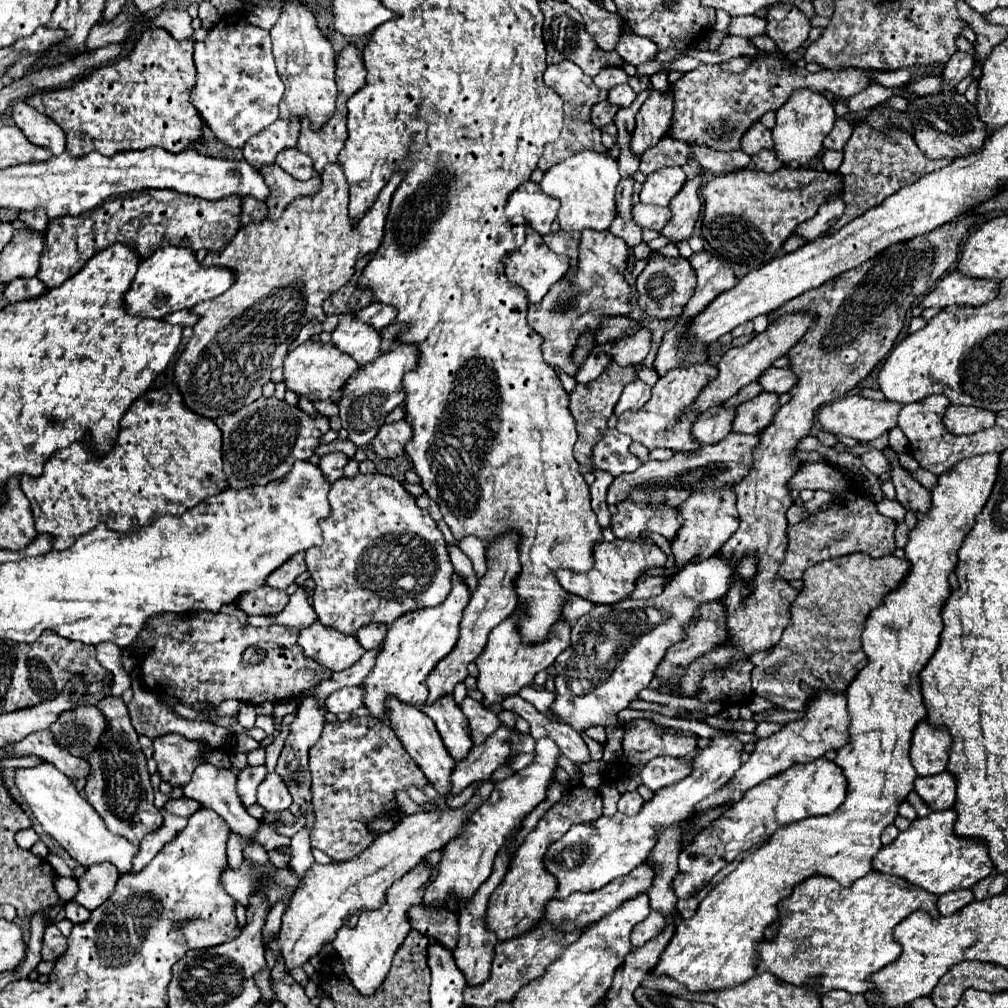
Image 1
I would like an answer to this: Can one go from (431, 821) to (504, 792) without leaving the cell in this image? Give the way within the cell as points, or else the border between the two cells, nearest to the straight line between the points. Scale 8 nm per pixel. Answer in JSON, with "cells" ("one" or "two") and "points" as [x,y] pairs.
{"cells":"two","points":[[445,846],[461,832],[463,823],[468,819],[468,816],[473,814],[474,810],[477,810],[478,806],[481,806],[490,797],[495,783]]}

